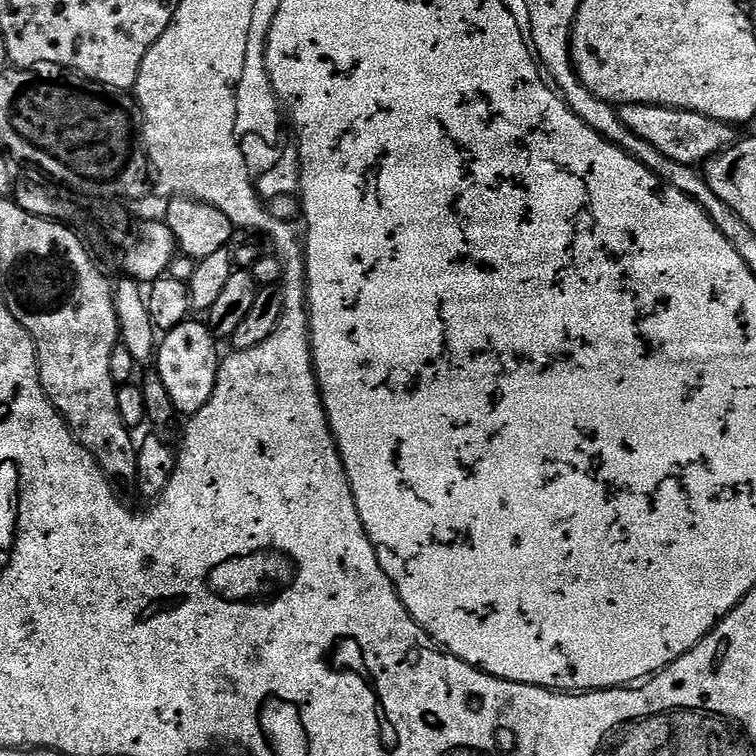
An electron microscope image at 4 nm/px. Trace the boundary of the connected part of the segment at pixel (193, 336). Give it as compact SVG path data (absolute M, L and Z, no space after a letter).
M200 318L183 320L178 326L163 333L154 357L154 368L160 373L162 386L166 386L170 402L174 402L177 413L184 415L185 412L185 417L191 418L198 410L202 410L202 406L206 406L206 402L210 402L222 359L222 352L216 347L216 337Z

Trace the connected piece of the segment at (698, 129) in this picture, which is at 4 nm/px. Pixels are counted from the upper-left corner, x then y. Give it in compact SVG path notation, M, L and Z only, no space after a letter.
M621 104L618 112L618 123L626 126L630 134L636 134L638 138L642 138L642 142L648 142L654 150L658 150L658 154L679 164L703 165L705 160L728 149L738 136L737 129L731 124L706 118L706 114L667 108L661 104Z

